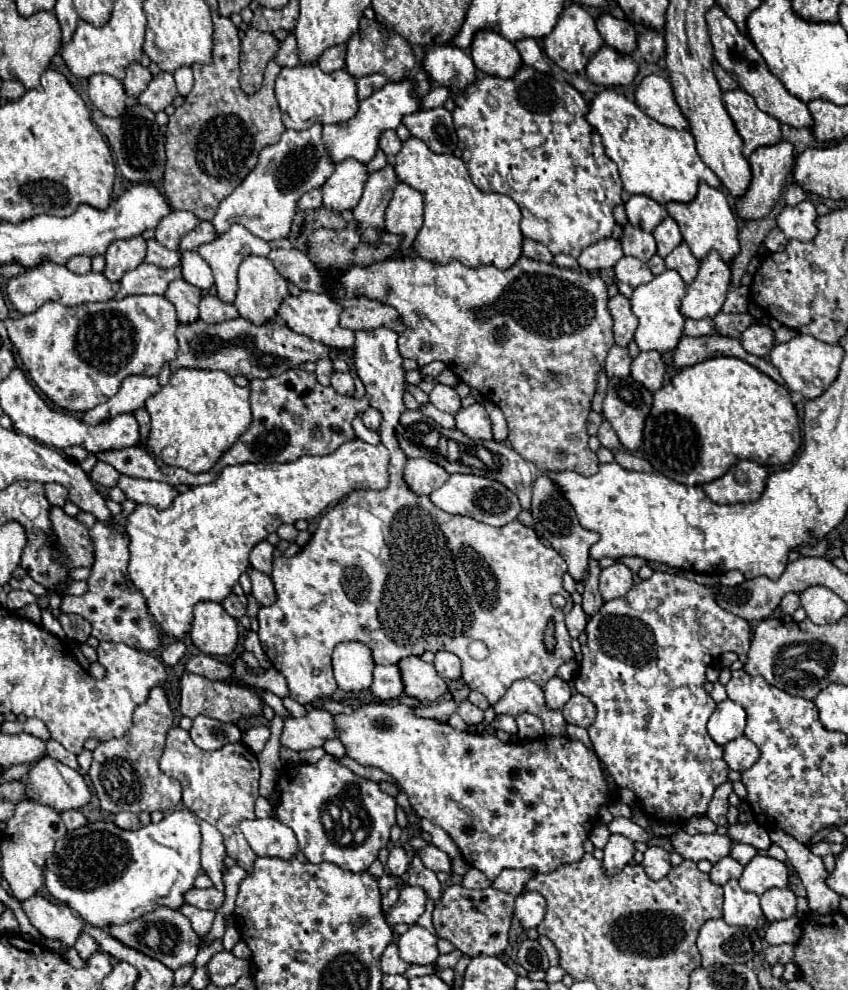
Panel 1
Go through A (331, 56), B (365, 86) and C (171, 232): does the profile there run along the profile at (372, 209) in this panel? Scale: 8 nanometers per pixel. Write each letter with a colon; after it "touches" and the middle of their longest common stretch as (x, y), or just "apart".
A: apart
B: apart
C: apart

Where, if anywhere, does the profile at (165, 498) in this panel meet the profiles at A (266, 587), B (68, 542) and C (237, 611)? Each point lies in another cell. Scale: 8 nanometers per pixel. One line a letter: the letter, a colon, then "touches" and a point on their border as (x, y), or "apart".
A: apart
B: apart
C: apart

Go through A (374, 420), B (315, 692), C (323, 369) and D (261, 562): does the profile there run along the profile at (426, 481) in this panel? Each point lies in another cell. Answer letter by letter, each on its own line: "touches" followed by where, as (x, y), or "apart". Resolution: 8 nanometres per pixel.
A: apart
B: touches (408, 484)
C: apart
D: apart

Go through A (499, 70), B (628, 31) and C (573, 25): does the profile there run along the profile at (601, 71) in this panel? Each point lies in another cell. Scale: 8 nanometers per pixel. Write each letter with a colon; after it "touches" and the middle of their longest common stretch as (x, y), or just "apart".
A: apart
B: touches (617, 50)
C: touches (592, 57)

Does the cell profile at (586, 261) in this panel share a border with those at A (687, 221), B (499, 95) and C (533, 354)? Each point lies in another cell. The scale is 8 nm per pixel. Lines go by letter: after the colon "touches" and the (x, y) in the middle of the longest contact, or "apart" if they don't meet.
A: apart
B: touches (592, 243)
C: touches (587, 270)

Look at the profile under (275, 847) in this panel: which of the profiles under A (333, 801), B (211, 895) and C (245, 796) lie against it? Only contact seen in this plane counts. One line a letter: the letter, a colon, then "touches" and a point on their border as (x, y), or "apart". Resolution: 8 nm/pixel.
A: touches (289, 828)
B: apart
C: touches (244, 836)

